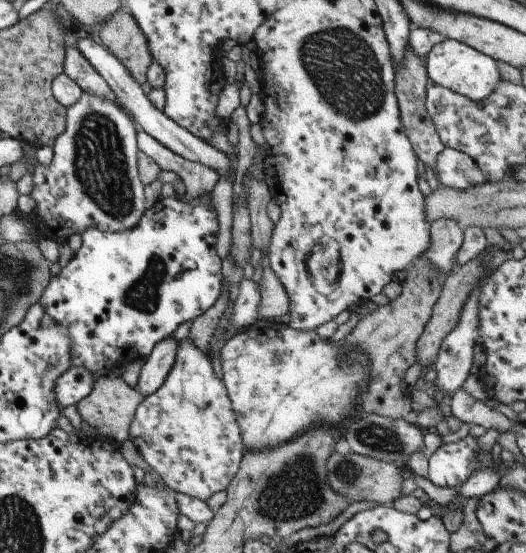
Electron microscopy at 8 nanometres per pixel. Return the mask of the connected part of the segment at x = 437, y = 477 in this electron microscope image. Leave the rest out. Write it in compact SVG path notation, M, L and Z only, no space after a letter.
M466 436L460 441L455 443L445 443L441 445L434 453L429 454L429 467L428 467L428 481L436 485L436 487L449 488L460 487L464 481L468 480L468 477L471 477L474 471L478 469L494 469L498 471L500 476L506 475L508 469L510 469L510 463L507 463L500 459L496 459L492 452L484 453L480 449L480 443L478 443L477 437Z

